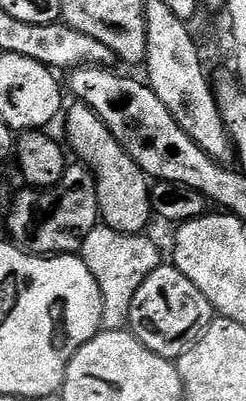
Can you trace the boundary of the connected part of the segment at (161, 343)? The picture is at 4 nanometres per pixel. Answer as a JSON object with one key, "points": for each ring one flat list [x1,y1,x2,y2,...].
{"points":[[163,263,151,272,141,287,137,287,137,295,133,295,129,307,127,325,130,333,149,347,149,351,168,359,177,359,199,340,215,316,215,308,209,299,205,299,205,295,201,295,201,291,197,291,197,287,193,287,193,283,189,283,189,279,185,279,174,264]]}

